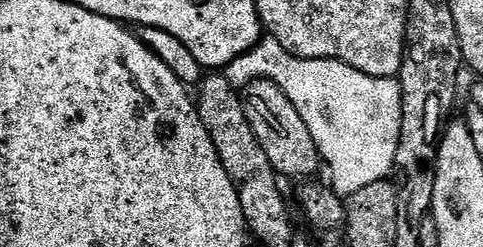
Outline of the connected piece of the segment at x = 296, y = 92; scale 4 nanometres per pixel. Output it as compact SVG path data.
M270 36L260 38L259 43L249 52L237 56L237 60L233 60L227 65L225 73L227 79L236 88L245 87L258 78L267 78L273 84L277 84L277 88L281 88L281 92L285 92L285 96L289 96L293 108L297 108L297 112L301 115L301 120L305 120L305 128L309 128L309 136L313 136L313 144L317 144L322 165L325 170L331 173L331 179L329 179L331 189L336 190L340 196L349 196L353 192L361 192L361 188L384 181L394 171L397 140L401 136L401 88L399 87L398 77L378 78L377 76L369 76L365 72L357 72L357 68L349 68L349 64L338 62L332 58L298 58L296 54L291 54L285 48L281 48L279 41Z

